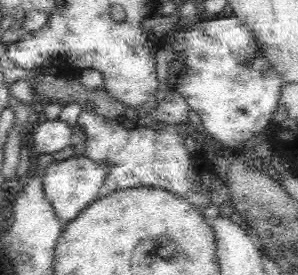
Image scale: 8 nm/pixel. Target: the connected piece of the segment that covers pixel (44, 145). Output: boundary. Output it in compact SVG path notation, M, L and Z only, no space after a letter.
M60 119L47 120L34 130L34 146L40 154L60 152L71 146L72 127Z

